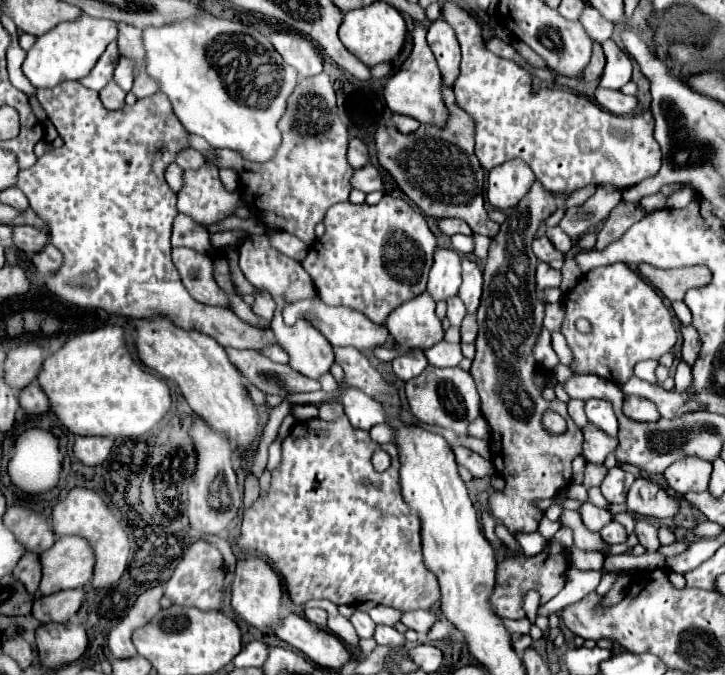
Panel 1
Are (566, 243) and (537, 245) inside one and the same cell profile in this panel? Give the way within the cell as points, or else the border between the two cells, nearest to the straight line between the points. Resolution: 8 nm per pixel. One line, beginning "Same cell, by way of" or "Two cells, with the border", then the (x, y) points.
Two cells, with the border (543, 233), (550, 239), (550, 242), (552, 242), (554, 248), (556, 250), (559, 250), (559, 253), (561, 253), (561, 255), (564, 255)

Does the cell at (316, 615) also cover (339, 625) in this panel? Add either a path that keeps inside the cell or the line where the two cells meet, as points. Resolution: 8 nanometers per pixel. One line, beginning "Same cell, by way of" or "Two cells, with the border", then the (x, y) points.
Two cells, with the border (306, 606), (318, 607), (324, 609), (327, 612), (327, 629)

